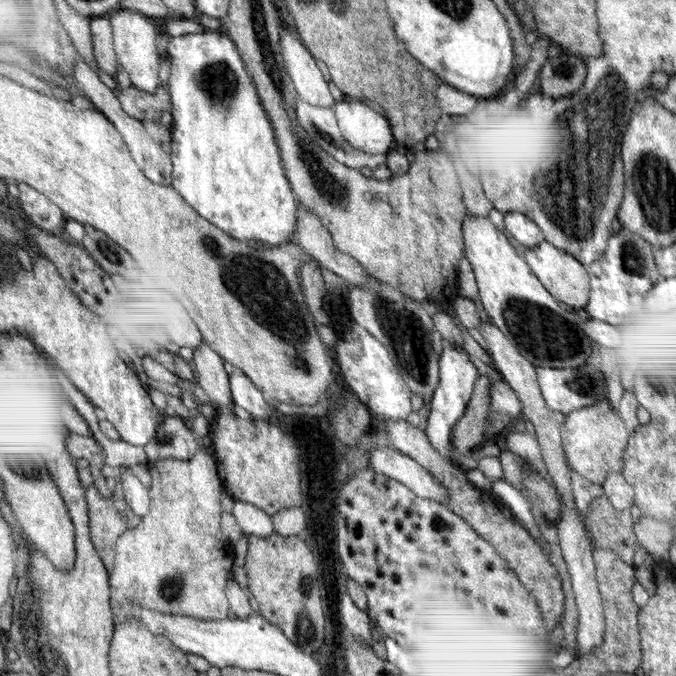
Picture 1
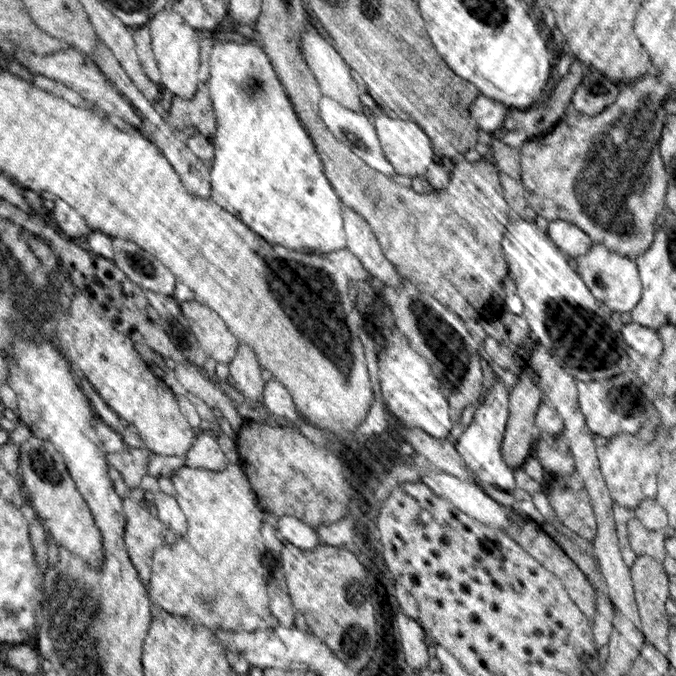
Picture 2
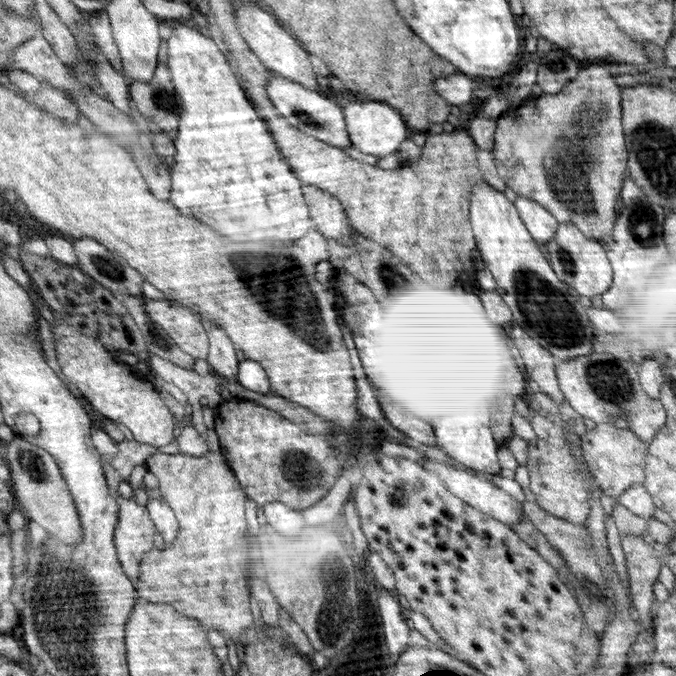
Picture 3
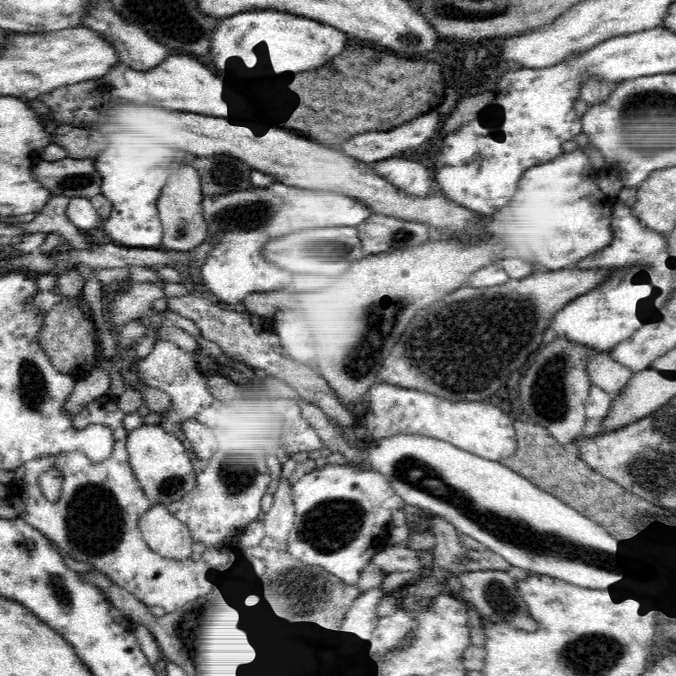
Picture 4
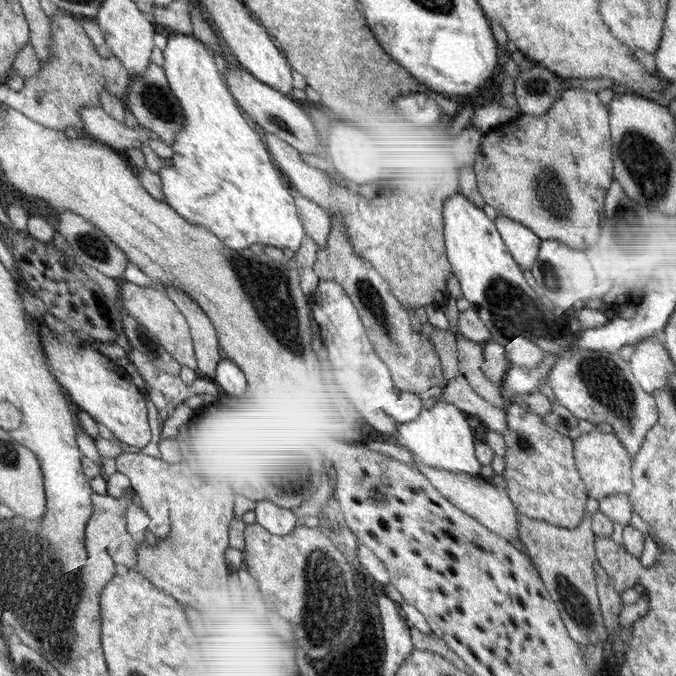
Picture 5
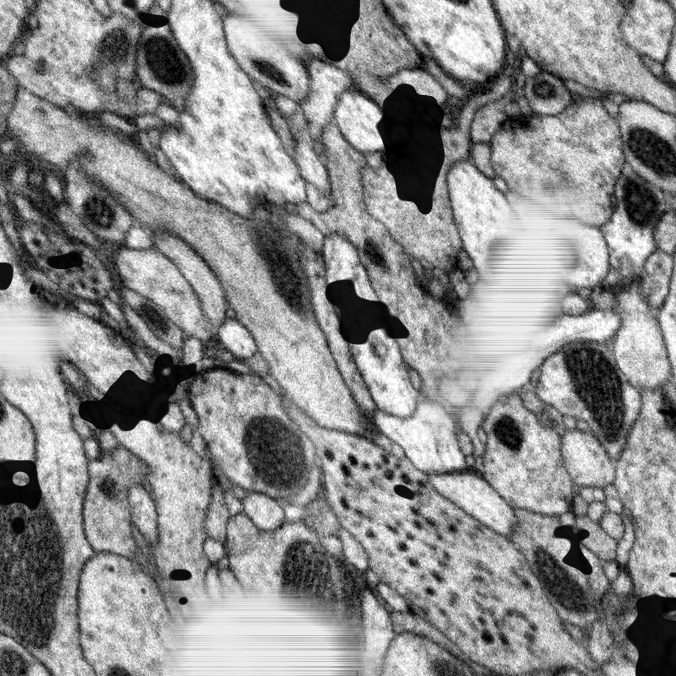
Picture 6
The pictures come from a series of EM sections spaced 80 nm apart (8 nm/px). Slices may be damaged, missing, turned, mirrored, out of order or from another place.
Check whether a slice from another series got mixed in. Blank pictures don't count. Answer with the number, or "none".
4

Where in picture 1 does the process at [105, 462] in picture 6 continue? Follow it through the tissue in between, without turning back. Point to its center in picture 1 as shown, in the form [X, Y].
[105, 525]

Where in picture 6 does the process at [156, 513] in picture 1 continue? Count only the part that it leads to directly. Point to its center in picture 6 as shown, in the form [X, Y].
[182, 487]

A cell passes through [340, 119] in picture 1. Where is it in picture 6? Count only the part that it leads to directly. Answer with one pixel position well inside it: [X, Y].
[361, 121]

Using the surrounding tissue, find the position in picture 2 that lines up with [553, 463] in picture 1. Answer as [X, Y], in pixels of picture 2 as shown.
[591, 485]

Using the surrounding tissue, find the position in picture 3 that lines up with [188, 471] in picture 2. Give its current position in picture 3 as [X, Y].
[173, 459]

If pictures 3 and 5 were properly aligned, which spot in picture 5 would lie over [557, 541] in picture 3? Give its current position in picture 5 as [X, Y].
[540, 544]

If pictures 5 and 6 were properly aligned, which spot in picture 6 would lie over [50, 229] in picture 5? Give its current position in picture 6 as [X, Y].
[53, 201]

